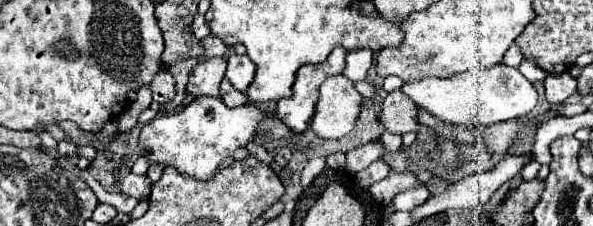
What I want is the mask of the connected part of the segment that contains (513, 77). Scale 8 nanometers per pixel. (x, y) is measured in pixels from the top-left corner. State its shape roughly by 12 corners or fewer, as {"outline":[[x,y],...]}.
{"outline":[[507,65],[403,91],[431,115],[475,129],[523,117],[535,87]]}

